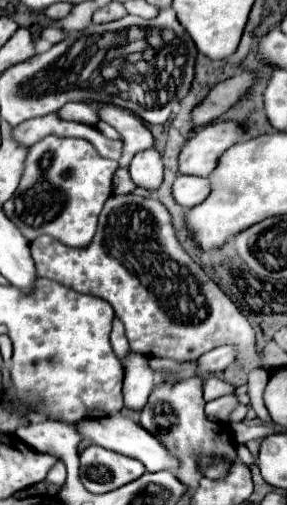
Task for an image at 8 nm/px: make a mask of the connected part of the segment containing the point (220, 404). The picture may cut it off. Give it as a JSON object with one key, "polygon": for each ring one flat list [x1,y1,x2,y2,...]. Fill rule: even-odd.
{"polygon":[[220,397,216,401,206,403,206,415,216,421,216,423,226,423,230,411,238,405,238,401,234,397]]}

